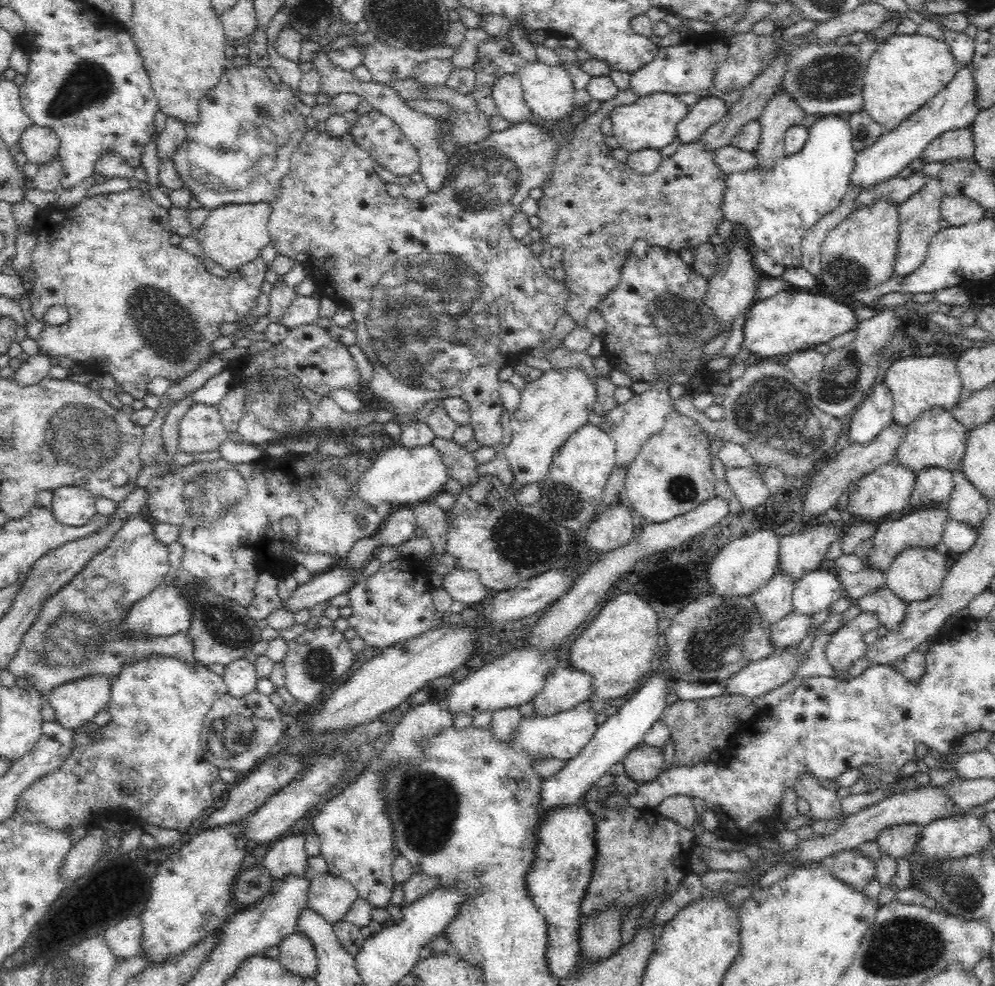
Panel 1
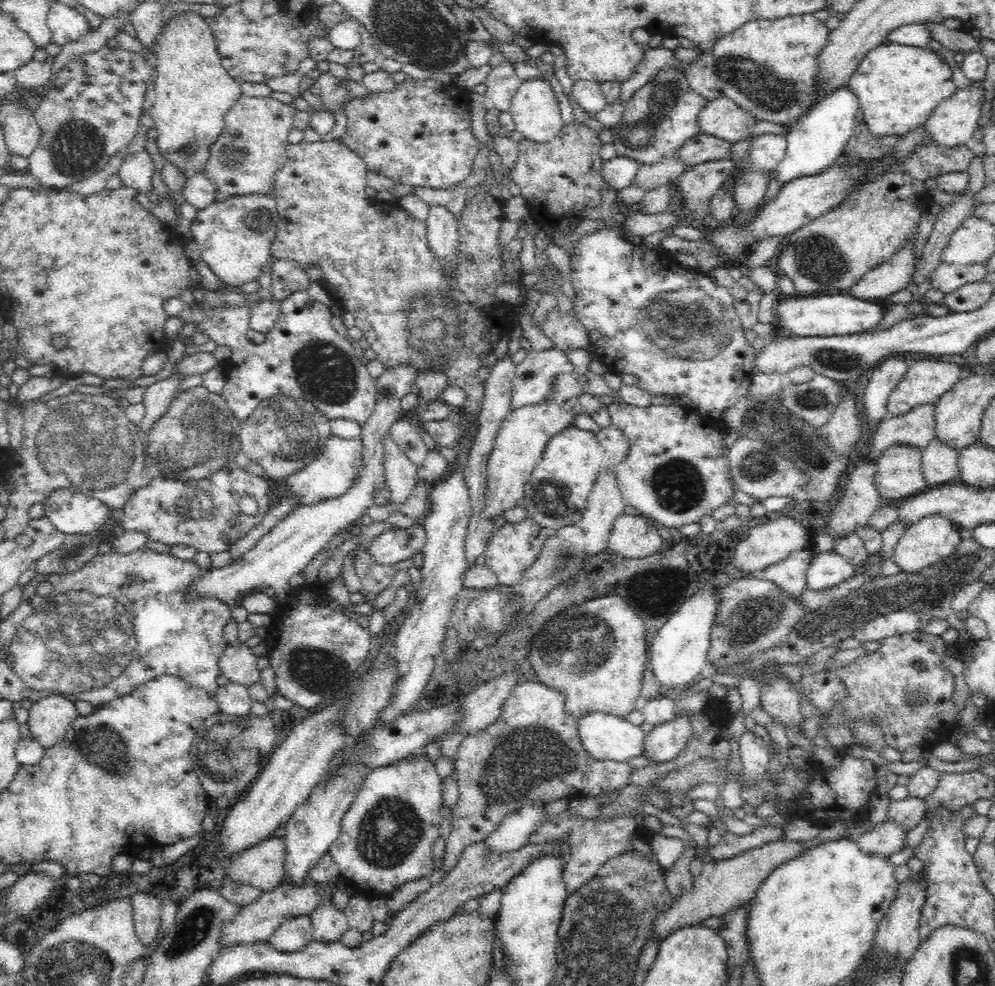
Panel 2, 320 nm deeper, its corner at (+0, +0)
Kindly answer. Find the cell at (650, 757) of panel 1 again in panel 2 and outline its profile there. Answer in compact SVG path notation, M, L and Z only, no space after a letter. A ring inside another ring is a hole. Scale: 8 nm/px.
M684 710L675 714L672 720L655 726L645 736L643 755L648 760L662 764L672 761L677 754L688 744L694 731L691 718L694 716L691 710Z

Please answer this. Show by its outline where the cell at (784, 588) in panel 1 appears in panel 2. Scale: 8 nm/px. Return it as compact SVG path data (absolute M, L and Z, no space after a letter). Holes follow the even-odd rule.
M809 548L794 551L786 559L766 568L764 576L789 596L799 597L807 588L806 571L813 555Z

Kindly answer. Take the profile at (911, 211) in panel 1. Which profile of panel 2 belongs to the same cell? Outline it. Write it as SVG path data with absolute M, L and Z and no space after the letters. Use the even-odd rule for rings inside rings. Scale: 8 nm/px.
M906 246L864 274L845 294L864 301L886 299L907 288L916 261L912 246Z

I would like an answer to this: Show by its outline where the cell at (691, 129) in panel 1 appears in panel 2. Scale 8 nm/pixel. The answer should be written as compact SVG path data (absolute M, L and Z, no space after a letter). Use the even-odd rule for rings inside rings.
M725 97L708 101L698 115L700 133L731 143L748 137L757 122L753 114Z

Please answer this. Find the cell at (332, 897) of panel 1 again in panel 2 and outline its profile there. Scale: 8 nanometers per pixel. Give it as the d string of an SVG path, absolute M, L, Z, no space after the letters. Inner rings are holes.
M326 902L309 916L313 926L313 940L323 943L338 942L349 929L347 917L333 902Z

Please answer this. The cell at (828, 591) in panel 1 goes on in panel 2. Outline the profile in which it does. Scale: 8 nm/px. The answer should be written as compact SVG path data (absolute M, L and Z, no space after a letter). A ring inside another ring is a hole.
M832 552L813 555L806 571L807 588L812 590L830 589L850 579L856 568L846 558Z

